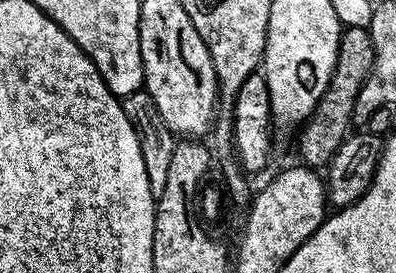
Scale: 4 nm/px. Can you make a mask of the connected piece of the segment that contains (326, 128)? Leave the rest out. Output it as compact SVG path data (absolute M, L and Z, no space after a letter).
M346 28L341 35L341 46L335 63L335 71L327 91L319 99L313 116L300 126L301 138L297 141L297 149L301 152L300 160L310 167L325 167L347 137L345 128L350 128L353 115L353 104L360 93L369 72L372 71L375 51L368 28Z

